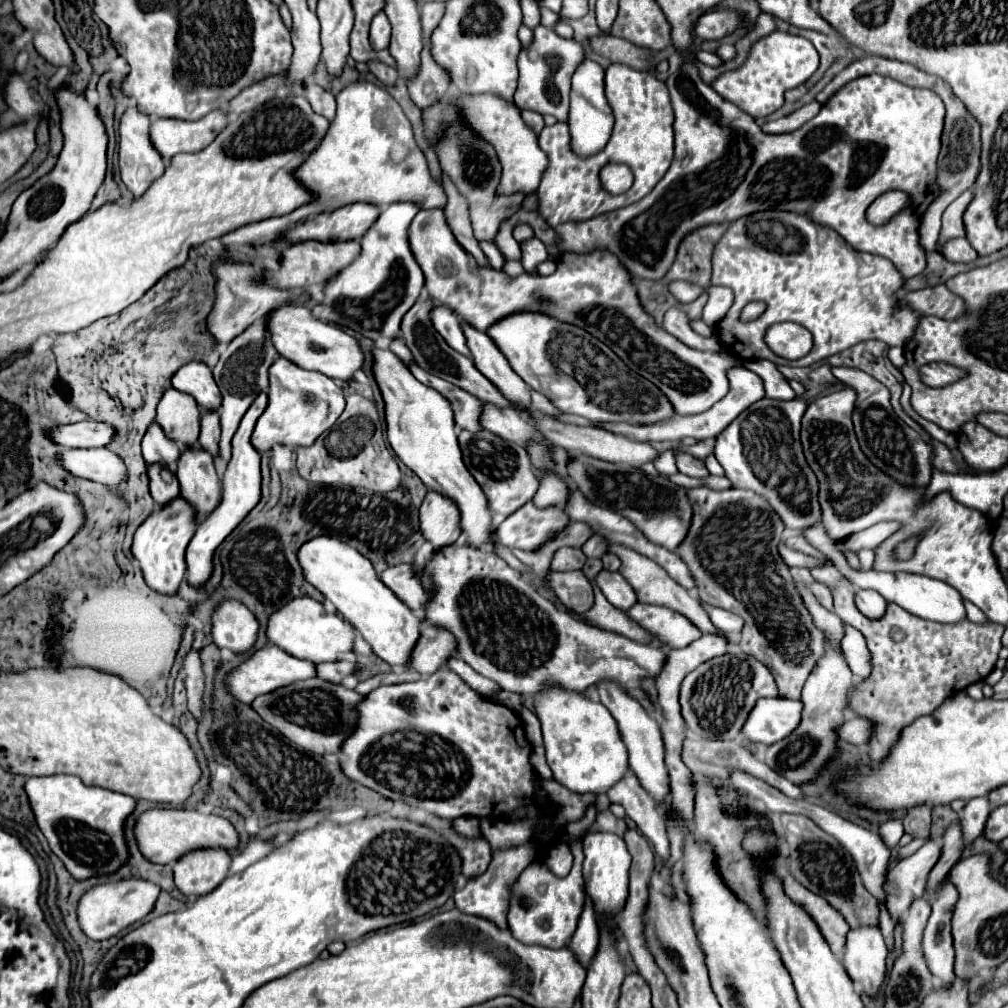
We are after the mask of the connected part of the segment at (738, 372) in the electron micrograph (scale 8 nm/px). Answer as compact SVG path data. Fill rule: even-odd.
M734 367L728 371L728 379L730 379L730 391L724 399L720 399L714 407L710 407L706 413L700 415L690 415L690 417L682 417L682 415L674 415L666 421L658 421L658 423L650 423L650 425L634 425L634 423L592 423L596 427L602 427L610 433L620 433L626 437L632 437L636 441L674 441L680 443L682 437L694 437L694 439L708 439L708 437L716 437L720 435L744 409L748 409L752 403L760 401L764 397L764 381L760 375L756 375L750 369L744 367Z

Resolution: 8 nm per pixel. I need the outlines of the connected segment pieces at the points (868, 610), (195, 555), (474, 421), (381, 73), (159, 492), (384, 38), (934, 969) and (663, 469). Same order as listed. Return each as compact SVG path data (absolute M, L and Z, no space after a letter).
M860 589L856 591L854 603L858 607L860 613L864 613L870 619L880 619L886 611L886 601L884 597L880 597L880 593L872 591L872 589Z
M260 393L256 397L256 401L250 405L250 409L246 411L246 415L242 417L242 423L236 431L236 437L232 439L232 459L228 463L228 469L224 473L224 493L222 493L222 501L220 505L206 517L206 521L202 521L186 549L186 563L188 563L188 581L190 585L198 587L202 585L210 573L212 573L212 555L214 549L228 537L228 533L232 533L232 529L248 515L248 511L260 501L260 453L256 453L250 437L254 431L254 425L258 421L258 417L264 413L268 405L268 395Z
M414 361L408 365L408 369L412 371L412 375L420 383L436 389L438 393L442 393L450 401L450 405L454 409L454 421L460 429L468 429L472 433L476 433L476 429L482 429L480 421L478 421L480 411L482 411L482 403L472 393L466 393L464 389L458 389L456 385L452 385L452 383L448 383L436 375L430 375L428 371L420 369Z
M370 61L368 67L370 67L370 71L378 77L378 81L382 81L384 85L396 85L398 73L396 73L394 67L388 67L388 65L378 63L378 61Z
M164 463L148 465L148 479L150 479L150 493L158 505L166 505L174 497L180 495L180 485L176 475Z
M378 13L372 19L372 27L370 27L370 43L376 51L388 49L390 45L390 21L384 13Z
M946 883L938 897L932 901L932 915L924 929L924 959L930 973L938 979L940 985L952 985L954 975L954 947L950 935L952 909L956 905L958 893L954 885Z
M674 451L662 453L660 455L660 461L656 461L654 467L656 467L656 471L660 475L676 475L678 471L676 471L676 463L674 463Z

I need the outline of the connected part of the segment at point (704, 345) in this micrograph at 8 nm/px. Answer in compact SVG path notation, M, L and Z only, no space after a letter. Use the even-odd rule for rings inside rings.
M672 307L672 309L666 311L662 327L664 327L670 335L674 335L676 339L680 339L682 343L686 343L686 345L692 347L692 349L720 351L720 341L718 341L718 337L706 339L706 337L694 333L694 331L690 329L690 321L688 321L686 313L684 313L682 309L678 309L678 307Z

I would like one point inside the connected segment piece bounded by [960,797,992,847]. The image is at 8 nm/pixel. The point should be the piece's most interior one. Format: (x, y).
(974, 816)

